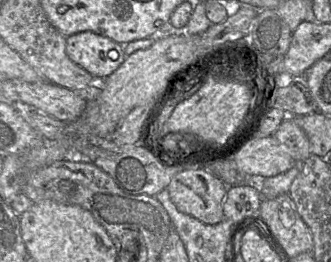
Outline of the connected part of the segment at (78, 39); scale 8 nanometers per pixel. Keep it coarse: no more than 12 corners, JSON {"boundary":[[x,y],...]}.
{"boundary":[[91,31],[66,37],[66,54],[96,80],[126,57]]}

